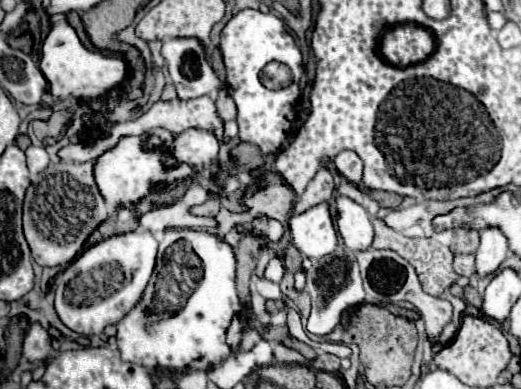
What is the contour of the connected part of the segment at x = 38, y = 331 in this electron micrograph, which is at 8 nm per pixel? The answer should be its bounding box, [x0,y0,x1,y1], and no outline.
[24,324,52,362]

